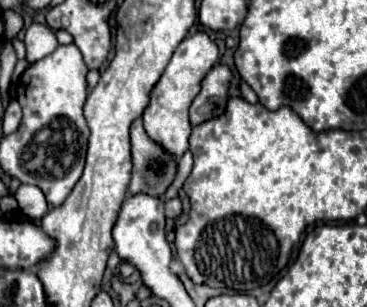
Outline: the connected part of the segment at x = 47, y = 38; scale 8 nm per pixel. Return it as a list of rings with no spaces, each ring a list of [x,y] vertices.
[[[44,24],[28,26],[26,34],[24,34],[24,44],[26,44],[26,60],[30,64],[42,60],[44,56],[48,56],[50,52],[54,52],[58,48],[54,30]]]

